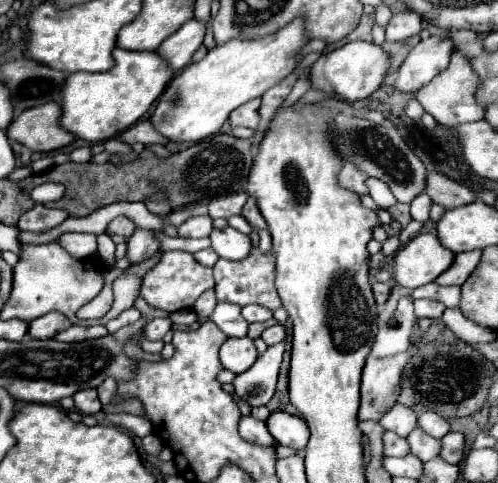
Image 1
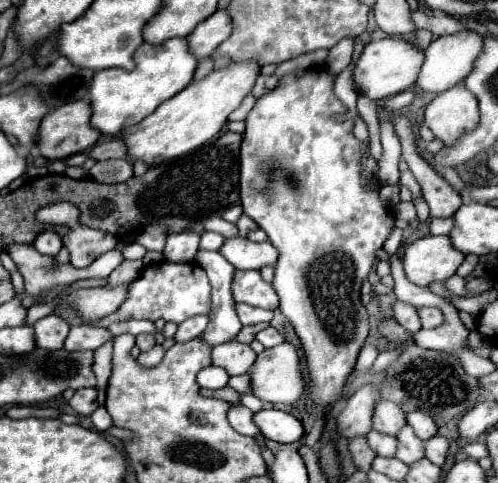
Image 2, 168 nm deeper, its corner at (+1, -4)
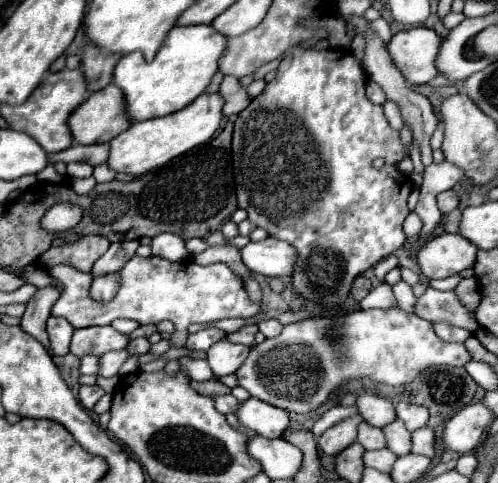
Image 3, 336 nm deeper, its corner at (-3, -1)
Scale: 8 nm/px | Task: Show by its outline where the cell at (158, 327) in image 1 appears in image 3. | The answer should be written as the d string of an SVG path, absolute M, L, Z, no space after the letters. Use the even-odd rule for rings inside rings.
M146 337L132 339L132 341L128 343L128 351L130 351L132 355L144 355L144 353L148 353L148 349L150 349L150 341L148 341Z

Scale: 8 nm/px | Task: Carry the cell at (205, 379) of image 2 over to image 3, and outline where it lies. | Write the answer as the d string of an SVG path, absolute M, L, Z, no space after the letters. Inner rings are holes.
M184 357L184 359L180 361L180 365L186 369L186 373L188 373L194 381L216 381L216 379L218 379L218 377L212 373L208 361L200 361L200 359L194 361L194 359Z

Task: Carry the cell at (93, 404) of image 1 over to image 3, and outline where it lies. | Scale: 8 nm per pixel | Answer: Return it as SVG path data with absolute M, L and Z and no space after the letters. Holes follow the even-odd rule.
M82 385L82 387L80 387L80 393L78 393L78 401L80 401L86 409L92 409L102 395L104 395L104 389L102 389L100 385Z

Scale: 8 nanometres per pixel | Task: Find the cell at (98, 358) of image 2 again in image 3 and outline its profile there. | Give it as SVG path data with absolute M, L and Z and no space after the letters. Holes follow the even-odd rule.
M83 357L80 361L82 375L98 375L100 373L100 357Z

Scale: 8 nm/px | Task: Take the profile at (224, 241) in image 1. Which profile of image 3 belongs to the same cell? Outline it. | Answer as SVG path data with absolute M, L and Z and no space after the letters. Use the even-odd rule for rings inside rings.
M272 237L256 243L250 241L240 249L240 255L252 273L260 273L264 277L288 277L296 261L294 247Z

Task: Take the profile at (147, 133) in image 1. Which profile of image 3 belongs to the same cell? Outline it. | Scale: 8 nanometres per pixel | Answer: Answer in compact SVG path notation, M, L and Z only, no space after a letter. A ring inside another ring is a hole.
M102 143L102 145L72 145L60 153L54 153L52 161L86 161L90 165L100 165L108 161L108 153L110 153L110 143Z

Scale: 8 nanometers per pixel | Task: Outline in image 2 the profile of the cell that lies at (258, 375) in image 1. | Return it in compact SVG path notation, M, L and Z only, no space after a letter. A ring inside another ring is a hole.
M248 374L234 376L234 378L228 380L228 386L234 388L236 392L240 392L240 394L246 394L246 392L250 392L250 376Z

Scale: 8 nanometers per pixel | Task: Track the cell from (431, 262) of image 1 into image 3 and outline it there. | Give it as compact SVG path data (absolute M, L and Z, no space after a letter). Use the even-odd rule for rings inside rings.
M442 233L418 249L416 261L424 277L444 279L472 267L476 263L476 251L478 247L462 235Z

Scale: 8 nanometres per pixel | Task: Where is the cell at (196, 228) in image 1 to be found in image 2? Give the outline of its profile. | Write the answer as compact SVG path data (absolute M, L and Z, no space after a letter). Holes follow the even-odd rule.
M186 230L182 234L170 234L166 238L162 256L168 262L192 262L196 256L198 244L200 244L200 236L194 234L192 230Z

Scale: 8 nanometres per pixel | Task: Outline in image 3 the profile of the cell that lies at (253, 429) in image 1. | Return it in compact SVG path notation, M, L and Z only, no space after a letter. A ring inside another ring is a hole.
M218 395L218 397L214 397L214 401L216 401L216 409L220 409L220 413L224 413L224 415L234 413L240 407L240 401L236 401L236 397L232 397L232 395Z

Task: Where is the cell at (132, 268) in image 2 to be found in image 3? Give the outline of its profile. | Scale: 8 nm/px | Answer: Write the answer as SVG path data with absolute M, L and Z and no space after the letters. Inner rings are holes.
M110 273L104 277L96 277L90 293L96 301L110 301L116 295L116 289L120 289L120 277L116 277L116 273Z

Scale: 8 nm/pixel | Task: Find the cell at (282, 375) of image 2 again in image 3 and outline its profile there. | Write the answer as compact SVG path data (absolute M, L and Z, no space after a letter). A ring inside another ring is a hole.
M392 307L392 309L360 309L338 321L306 319L300 323L286 325L278 337L254 345L248 359L236 371L236 375L238 385L244 387L252 397L266 401L274 407L280 407L288 413L310 413L316 407L320 407L340 383L356 377L370 377L378 383L396 387L414 381L414 377L428 365L464 367L468 361L472 361L472 355L468 353L464 343L444 343L440 341L440 337L436 337L430 321L420 319L414 313L406 313L398 307L396 309Z

